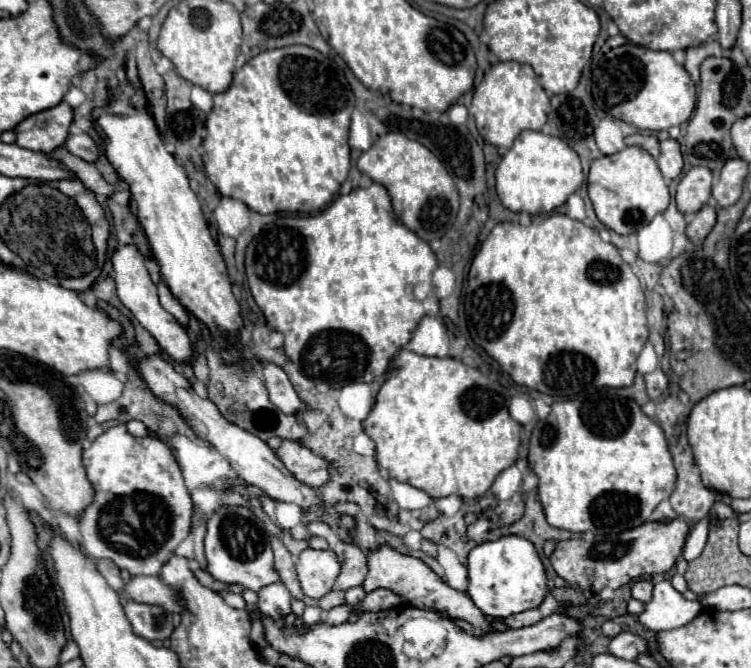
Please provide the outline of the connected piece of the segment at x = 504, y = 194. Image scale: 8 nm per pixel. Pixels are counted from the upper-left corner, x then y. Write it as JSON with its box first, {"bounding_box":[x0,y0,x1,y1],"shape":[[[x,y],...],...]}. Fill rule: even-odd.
{"bounding_box":[495,120,583,213],"shape":[[[549,120],[541,131],[521,131],[521,135],[515,139],[513,147],[503,155],[495,171],[495,189],[499,201],[513,213],[549,213],[561,207],[569,199],[569,195],[581,187],[581,183],[583,171],[579,155],[561,139],[551,137]]]}

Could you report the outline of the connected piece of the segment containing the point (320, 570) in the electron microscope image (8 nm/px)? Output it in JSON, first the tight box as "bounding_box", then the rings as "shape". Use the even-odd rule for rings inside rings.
{"bounding_box":[297,549,341,599],"shape":[[[305,549],[297,561],[297,575],[303,591],[317,599],[331,591],[341,563],[331,549]]]}

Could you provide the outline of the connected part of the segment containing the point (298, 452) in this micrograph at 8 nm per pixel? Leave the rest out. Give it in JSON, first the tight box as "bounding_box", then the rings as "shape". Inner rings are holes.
{"bounding_box":[275,441,329,487],"shape":[[[283,441],[275,455],[297,481],[309,487],[321,487],[329,479],[329,463],[297,441]]]}

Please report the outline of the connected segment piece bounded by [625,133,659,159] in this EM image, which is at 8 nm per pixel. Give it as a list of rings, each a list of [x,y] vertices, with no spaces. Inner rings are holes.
[[[631,135],[631,137],[627,137],[625,139],[625,143],[627,145],[637,145],[637,147],[641,147],[641,149],[645,149],[649,155],[653,155],[655,159],[657,159],[657,155],[659,155],[659,139],[655,137],[655,135]]]

